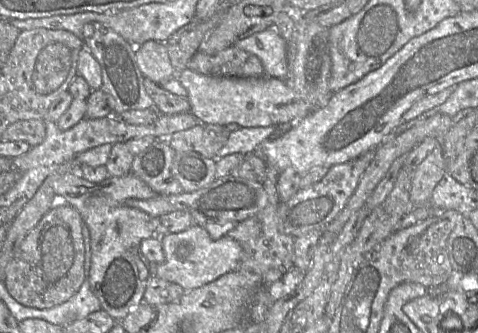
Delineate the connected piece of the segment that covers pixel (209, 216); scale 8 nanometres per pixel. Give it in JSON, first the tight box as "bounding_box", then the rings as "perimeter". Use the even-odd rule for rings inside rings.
{"bounding_box":[125,171,267,222],"perimeter":[[[234,171],[231,174],[216,178],[210,185],[193,192],[182,192],[176,195],[158,195],[155,198],[127,199],[125,205],[141,210],[152,217],[174,211],[189,212],[196,222],[218,222],[228,221],[241,222],[255,216],[267,204],[267,193],[261,182],[248,180],[238,176]]]}

